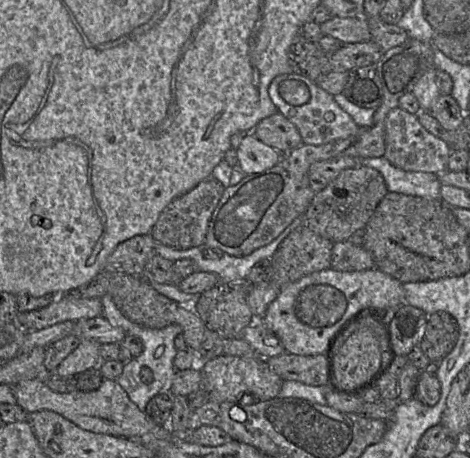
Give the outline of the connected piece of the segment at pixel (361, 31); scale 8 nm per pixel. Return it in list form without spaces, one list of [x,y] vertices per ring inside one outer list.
[[[365,16],[355,18],[333,17],[321,24],[320,29],[324,36],[331,36],[344,44],[371,40],[368,19]]]

